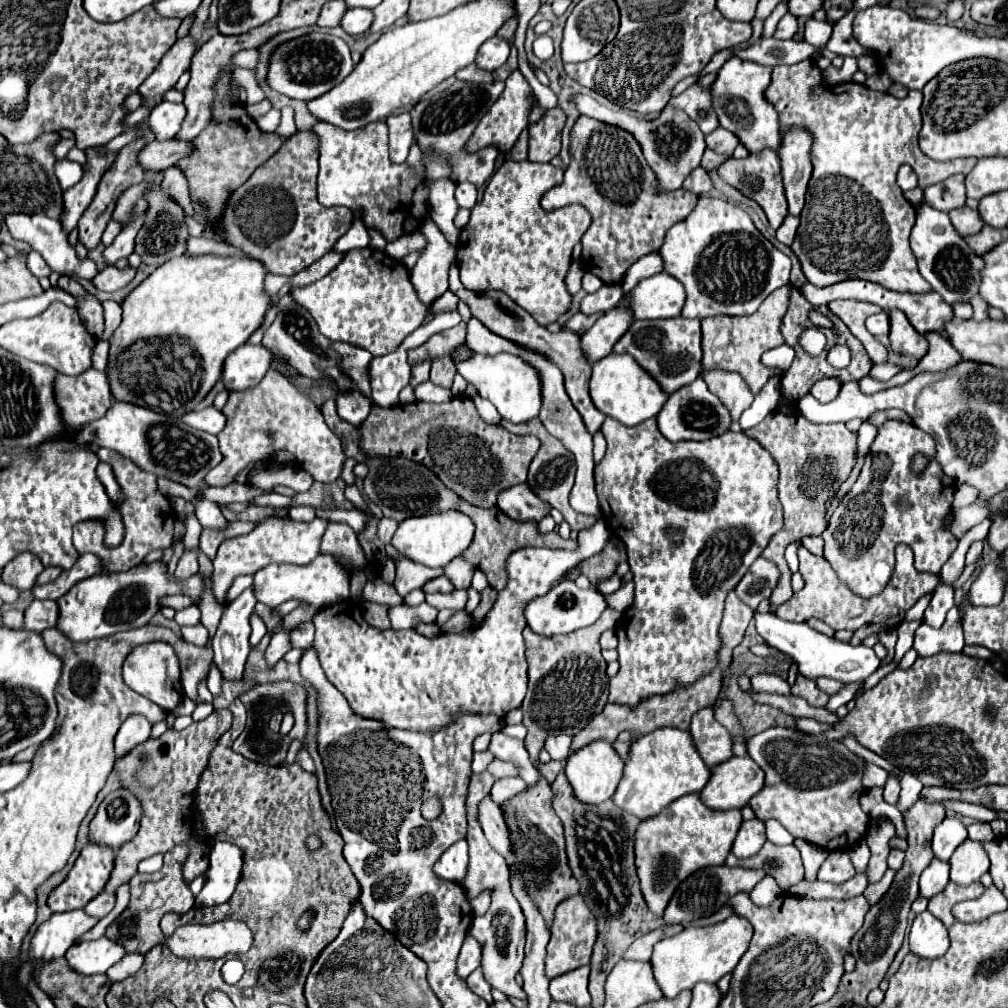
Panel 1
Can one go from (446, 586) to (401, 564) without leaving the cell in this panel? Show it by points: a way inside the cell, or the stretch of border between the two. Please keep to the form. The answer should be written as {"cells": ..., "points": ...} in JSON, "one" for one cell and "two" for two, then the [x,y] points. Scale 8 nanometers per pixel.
{"cells":"two","points":[[423,587],[423,585],[426,584],[426,582],[429,582],[434,578],[445,575]]}

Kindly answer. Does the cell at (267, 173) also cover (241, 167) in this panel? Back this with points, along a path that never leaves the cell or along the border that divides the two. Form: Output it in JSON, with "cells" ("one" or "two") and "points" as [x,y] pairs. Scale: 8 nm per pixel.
{"cells":"two","points":[[228,205],[228,200],[232,197],[234,190],[242,186],[258,166],[264,164],[268,158],[276,154],[282,147],[282,144],[289,140]]}

